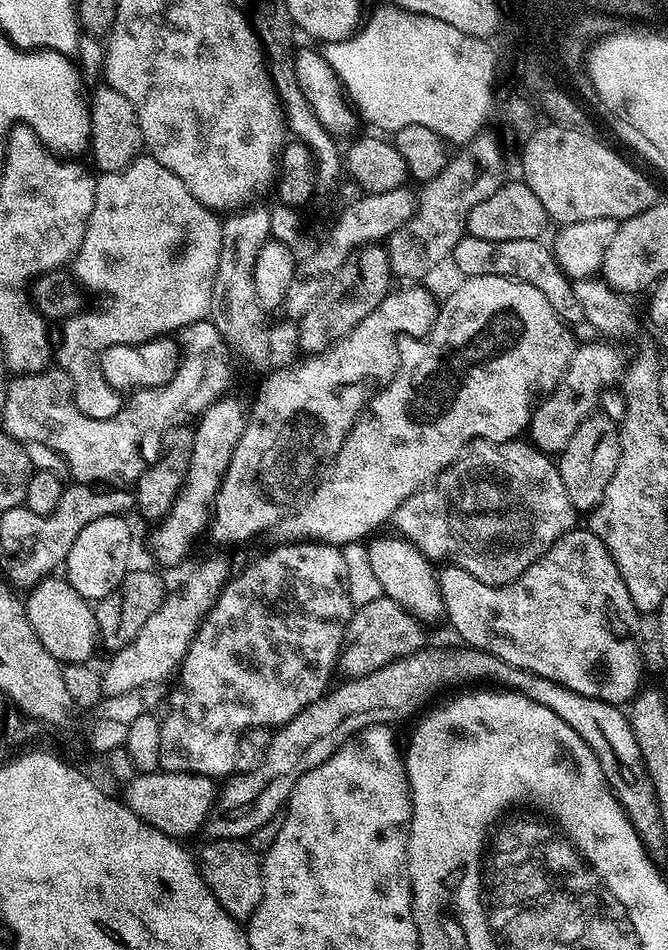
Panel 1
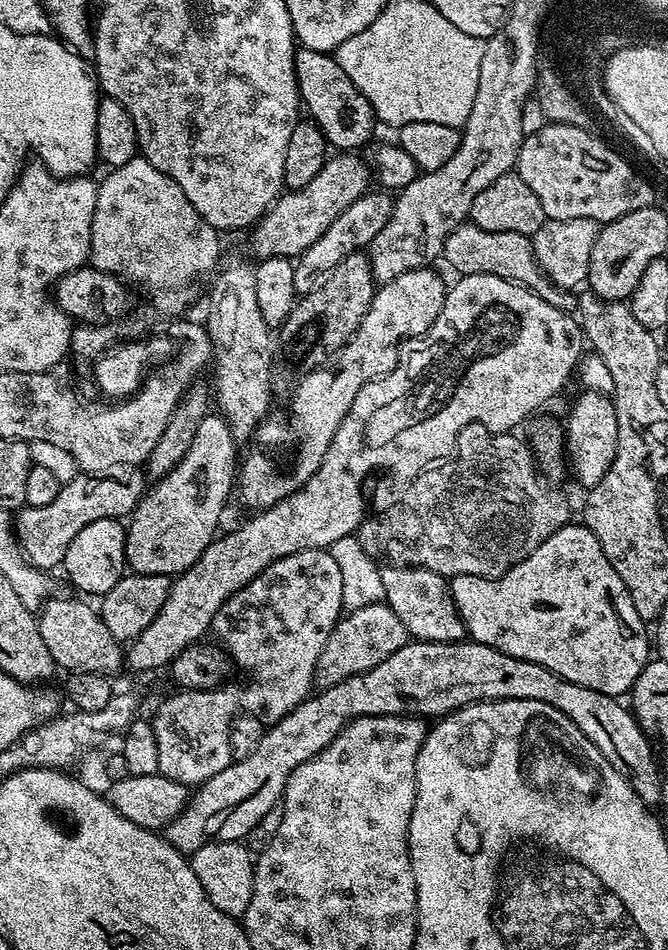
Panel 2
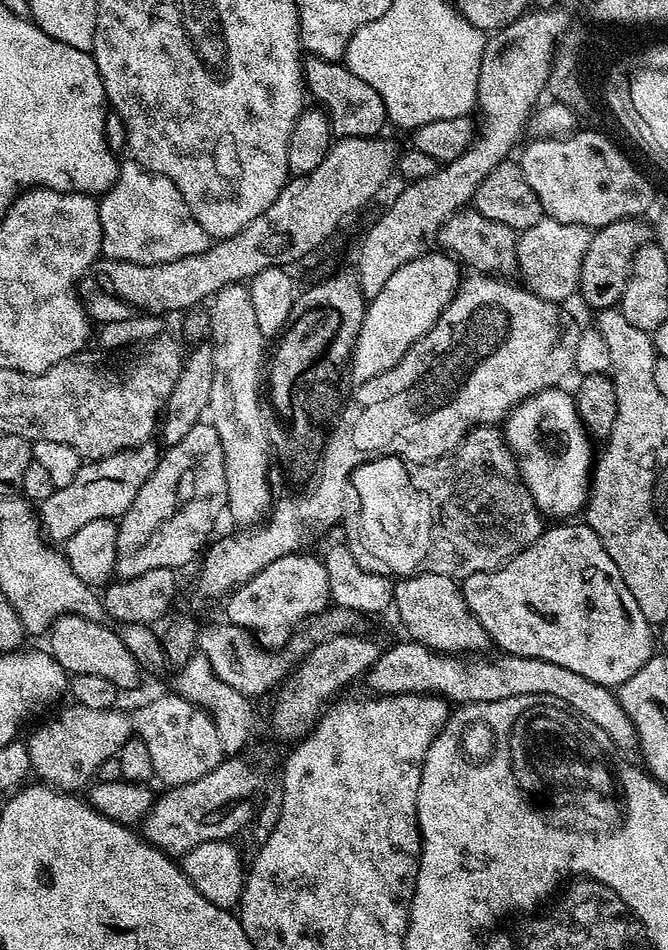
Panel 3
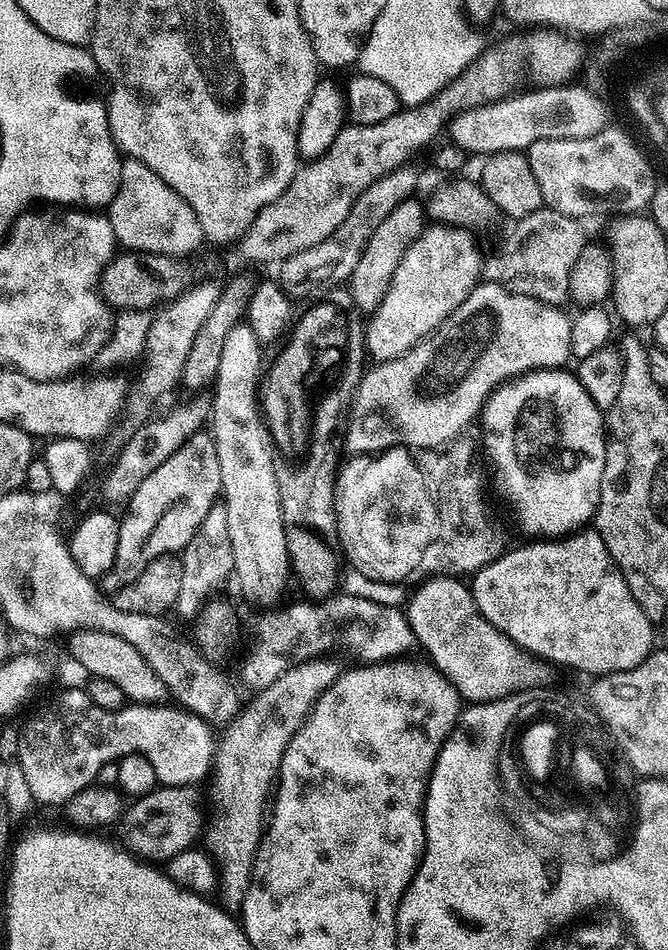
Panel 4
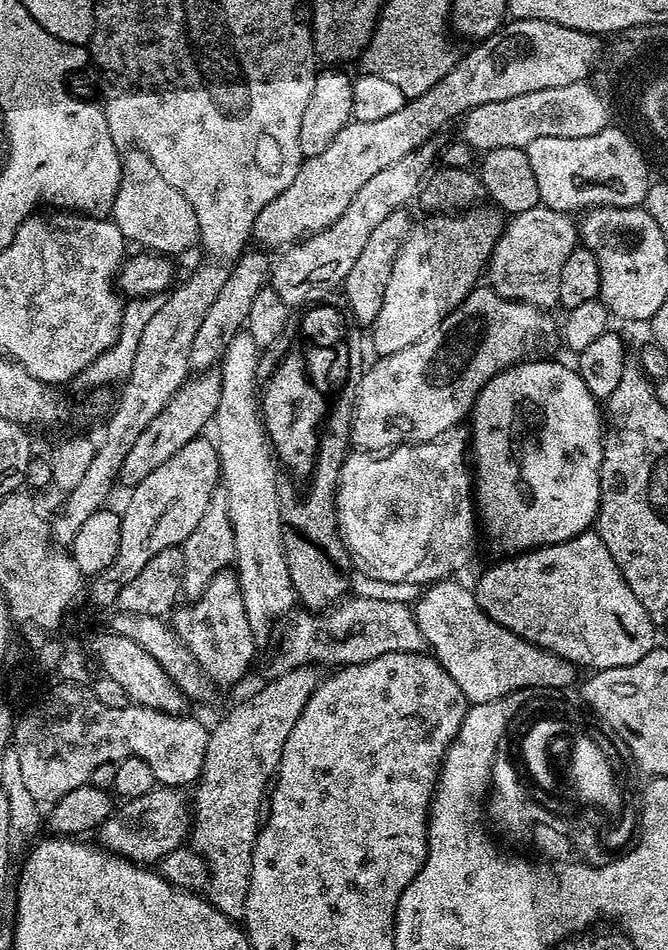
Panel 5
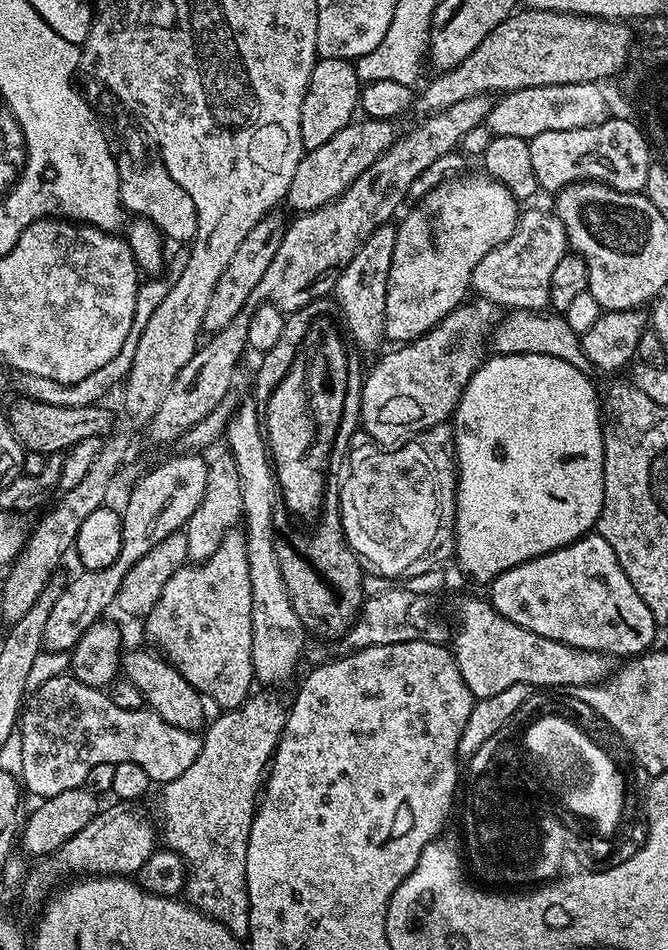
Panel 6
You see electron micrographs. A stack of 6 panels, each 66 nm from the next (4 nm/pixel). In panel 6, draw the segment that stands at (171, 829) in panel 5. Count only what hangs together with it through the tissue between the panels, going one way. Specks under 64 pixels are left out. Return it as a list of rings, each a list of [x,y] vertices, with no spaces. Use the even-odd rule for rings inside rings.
[[[112,802],[109,808],[101,807],[96,816],[90,818],[90,822],[86,822],[86,826],[82,826],[82,830],[78,830],[78,834],[74,834],[74,838],[70,838],[70,842],[63,844],[51,856],[41,859],[37,863],[40,865],[37,868],[35,865],[29,871],[22,887],[23,895],[28,895],[30,903],[40,906],[45,903],[49,893],[65,878],[83,876],[128,878],[139,873],[141,866],[152,857],[153,852],[157,851],[158,832],[153,821],[151,824],[136,808],[139,807],[128,802]]]

